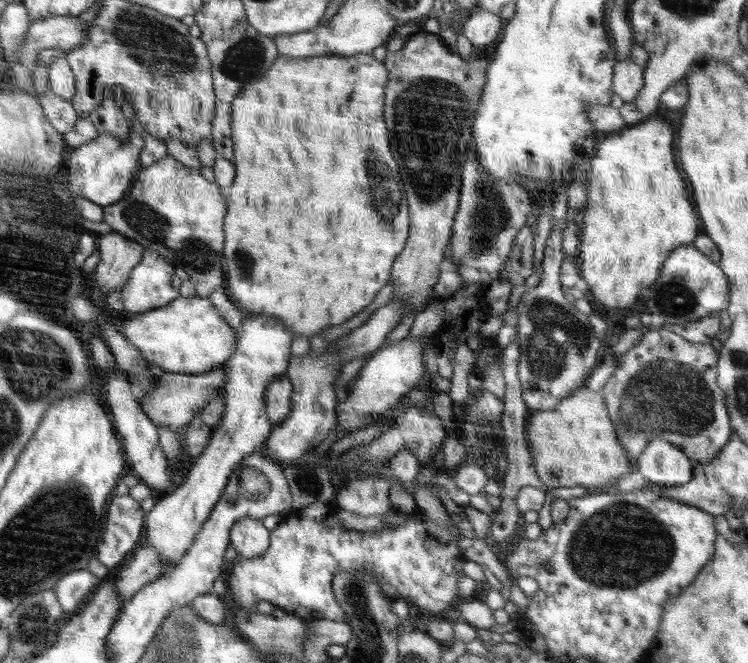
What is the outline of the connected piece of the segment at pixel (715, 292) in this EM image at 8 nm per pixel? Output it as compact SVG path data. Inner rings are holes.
M690 244L678 247L668 255L658 278L643 290L642 295L646 310L652 316L652 325L678 324L682 326L726 310L729 306L730 291L728 277L719 265Z

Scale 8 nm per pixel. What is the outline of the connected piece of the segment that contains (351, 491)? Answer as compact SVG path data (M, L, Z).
M364 476L337 486L335 503L358 516L382 515L390 506L390 483L386 478Z

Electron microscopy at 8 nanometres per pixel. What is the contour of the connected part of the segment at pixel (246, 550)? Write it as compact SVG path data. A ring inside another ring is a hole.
M244 517L237 520L230 532L230 543L238 556L244 559L258 558L269 547L271 531L261 519Z

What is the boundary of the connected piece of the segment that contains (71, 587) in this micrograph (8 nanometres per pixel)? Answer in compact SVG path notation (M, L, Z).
M87 568L75 570L60 578L54 589L63 612L75 611L84 602L84 598L90 596L102 582Z

